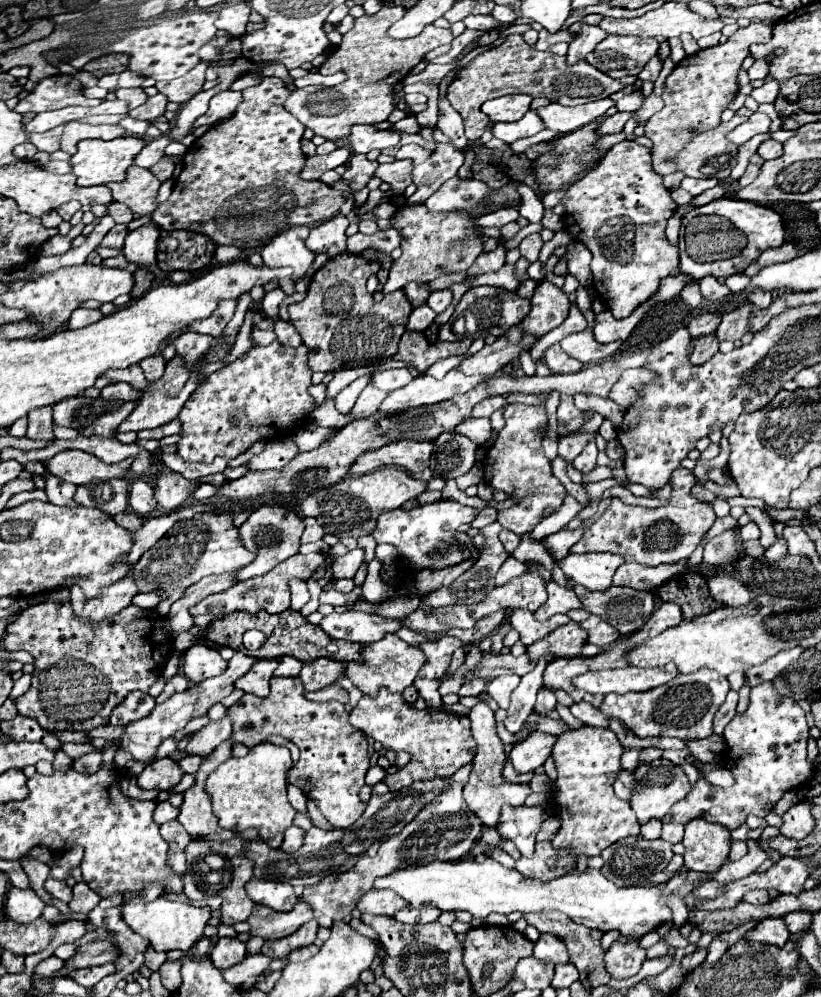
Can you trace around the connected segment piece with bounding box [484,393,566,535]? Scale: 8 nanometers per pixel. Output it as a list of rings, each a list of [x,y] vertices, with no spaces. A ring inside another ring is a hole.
[[[540,393],[538,397],[542,401],[540,405],[508,403],[504,411],[506,427],[500,431],[496,443],[488,449],[485,460],[484,479],[494,489],[502,489],[508,497],[520,498],[516,505],[497,514],[498,523],[516,535],[524,535],[532,531],[546,517],[548,509],[556,513],[562,507],[562,501],[566,497],[566,489],[554,477],[550,459],[542,451],[542,429],[548,423],[548,413],[546,413],[548,395]],[[522,429],[524,429],[524,447],[522,447]]]

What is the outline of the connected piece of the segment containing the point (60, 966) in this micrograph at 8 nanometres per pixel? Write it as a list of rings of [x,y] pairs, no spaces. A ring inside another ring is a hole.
[[[48,957],[40,961],[34,969],[36,975],[44,975],[44,977],[56,977],[60,971],[64,971],[64,961],[58,957]]]

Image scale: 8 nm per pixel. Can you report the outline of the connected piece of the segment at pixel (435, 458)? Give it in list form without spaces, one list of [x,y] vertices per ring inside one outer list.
[[[442,433],[434,441],[434,451],[430,457],[430,469],[436,477],[456,479],[470,471],[474,465],[478,445],[458,433]]]

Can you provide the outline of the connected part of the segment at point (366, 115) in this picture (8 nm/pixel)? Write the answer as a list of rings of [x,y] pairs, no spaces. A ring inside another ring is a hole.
[[[384,5],[376,13],[376,15],[364,15],[360,19],[354,19],[354,29],[348,31],[346,35],[342,35],[342,43],[338,45],[338,49],[324,61],[322,65],[322,73],[346,73],[346,81],[336,85],[336,87],[304,87],[304,89],[294,89],[284,107],[308,129],[314,131],[314,135],[320,135],[324,139],[336,141],[342,139],[344,135],[348,135],[352,125],[374,125],[380,121],[386,121],[388,115],[394,111],[394,85],[398,81],[402,81],[420,61],[424,61],[426,53],[440,47],[440,45],[448,45],[454,37],[450,33],[450,29],[440,29],[434,25],[426,25],[422,29],[422,33],[418,37],[410,37],[410,39],[392,39],[388,37],[388,29],[392,27],[394,21],[398,21],[405,14],[406,9],[401,6]]]

